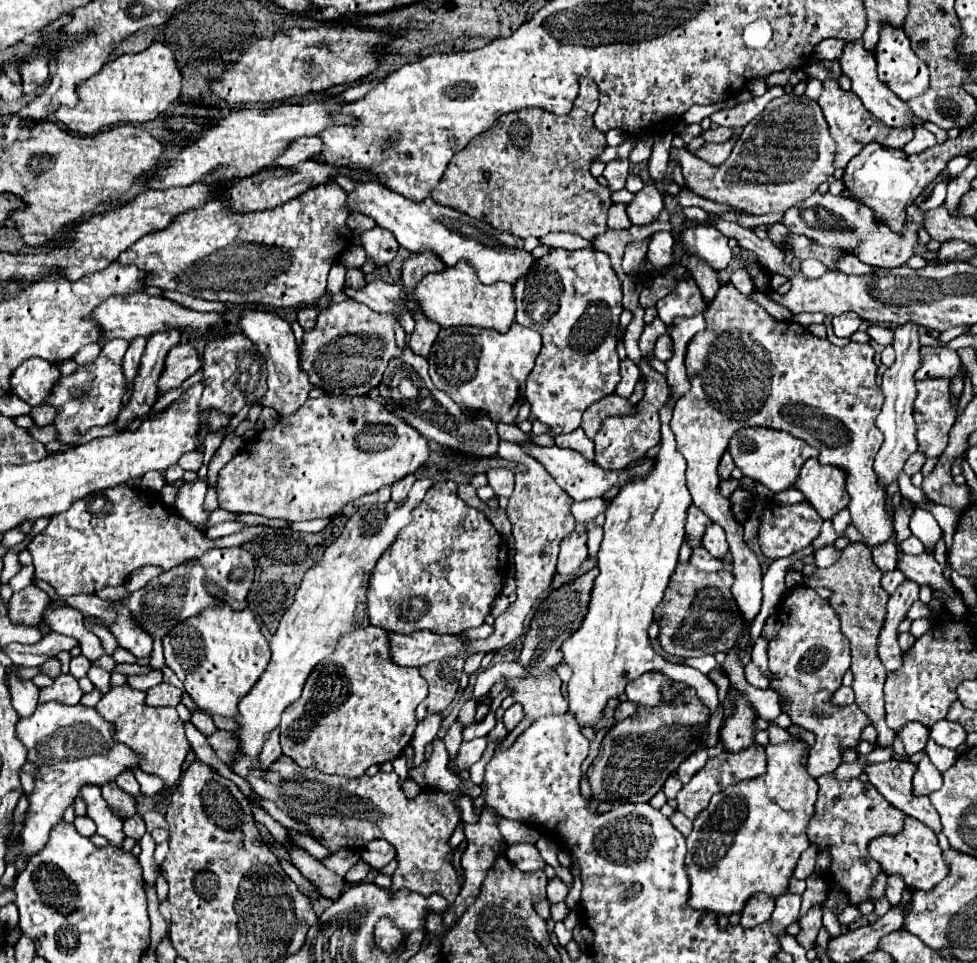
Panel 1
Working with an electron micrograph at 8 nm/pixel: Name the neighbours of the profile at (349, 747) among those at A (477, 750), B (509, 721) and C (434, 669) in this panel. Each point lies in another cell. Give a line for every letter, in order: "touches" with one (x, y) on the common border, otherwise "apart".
A: apart
B: apart
C: touches (424, 697)

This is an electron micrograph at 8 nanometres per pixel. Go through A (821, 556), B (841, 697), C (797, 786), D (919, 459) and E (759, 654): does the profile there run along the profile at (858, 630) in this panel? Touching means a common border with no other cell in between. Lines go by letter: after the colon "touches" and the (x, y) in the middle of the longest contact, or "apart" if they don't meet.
A: touches (832, 563)
B: touches (854, 694)
C: apart
D: apart
E: apart

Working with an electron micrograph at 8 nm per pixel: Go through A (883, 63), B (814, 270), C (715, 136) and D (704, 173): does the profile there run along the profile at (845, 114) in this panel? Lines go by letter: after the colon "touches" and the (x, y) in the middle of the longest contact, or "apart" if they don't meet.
A: apart
B: apart
C: apart
D: touches (829, 132)

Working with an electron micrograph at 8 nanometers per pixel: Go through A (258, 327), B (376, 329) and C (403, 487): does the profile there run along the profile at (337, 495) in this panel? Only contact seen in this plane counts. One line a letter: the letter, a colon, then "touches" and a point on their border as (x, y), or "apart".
A: touches (295, 410)
B: touches (347, 394)
C: touches (401, 478)

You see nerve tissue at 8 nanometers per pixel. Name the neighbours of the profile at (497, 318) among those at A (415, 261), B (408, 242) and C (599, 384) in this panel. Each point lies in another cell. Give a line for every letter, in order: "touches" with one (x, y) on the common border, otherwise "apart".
A: touches (423, 276)
B: touches (477, 274)
C: touches (514, 303)

